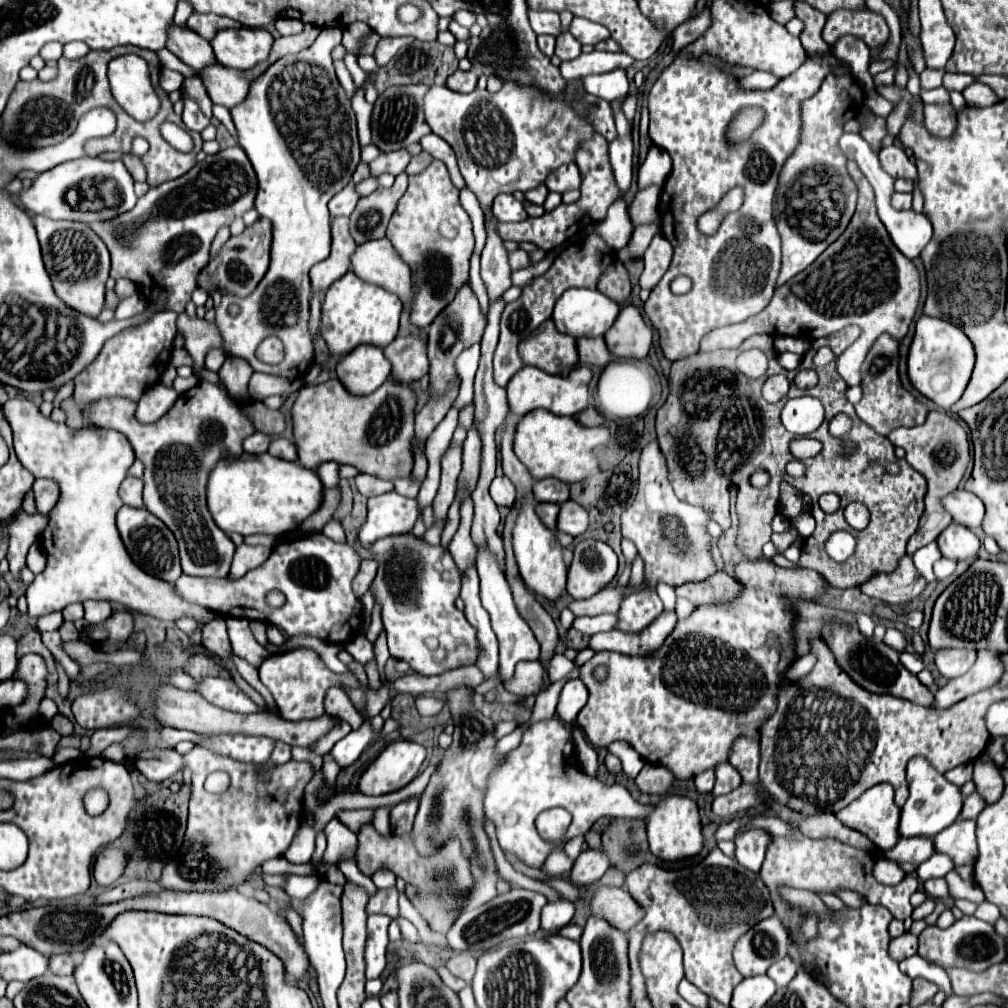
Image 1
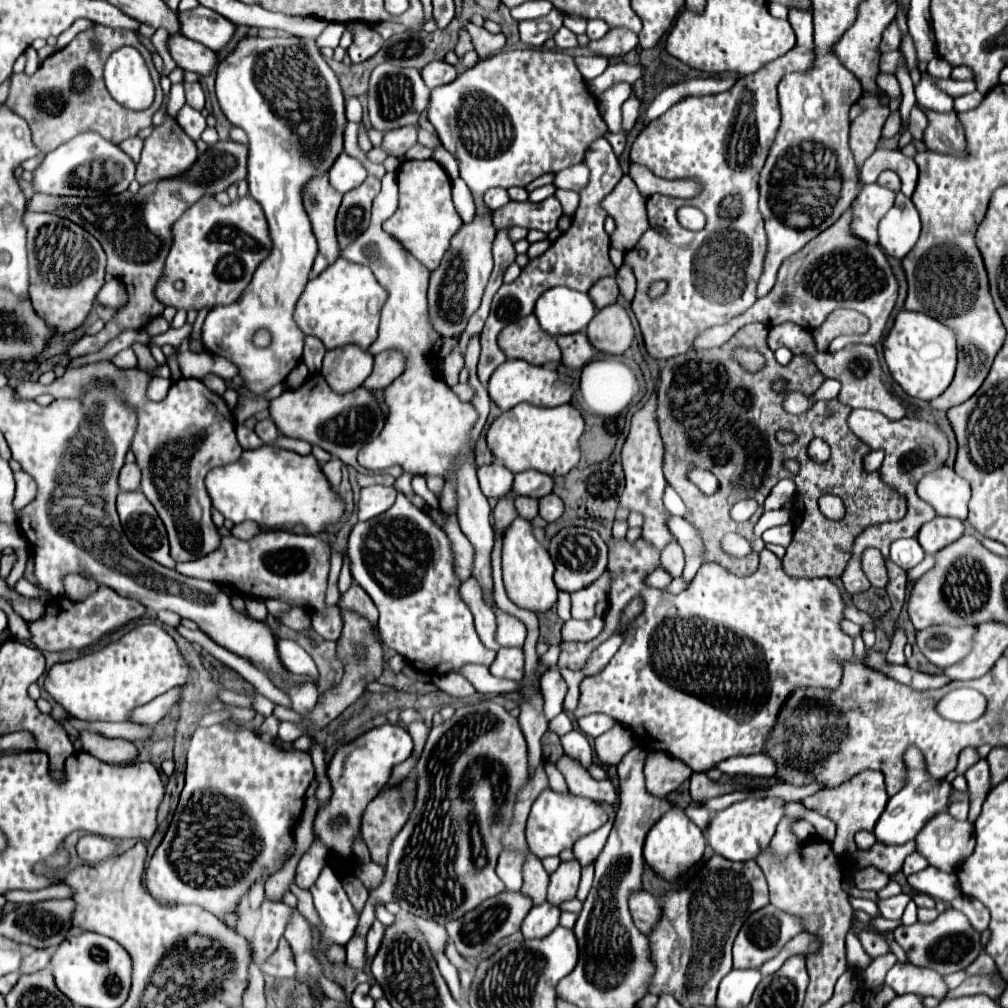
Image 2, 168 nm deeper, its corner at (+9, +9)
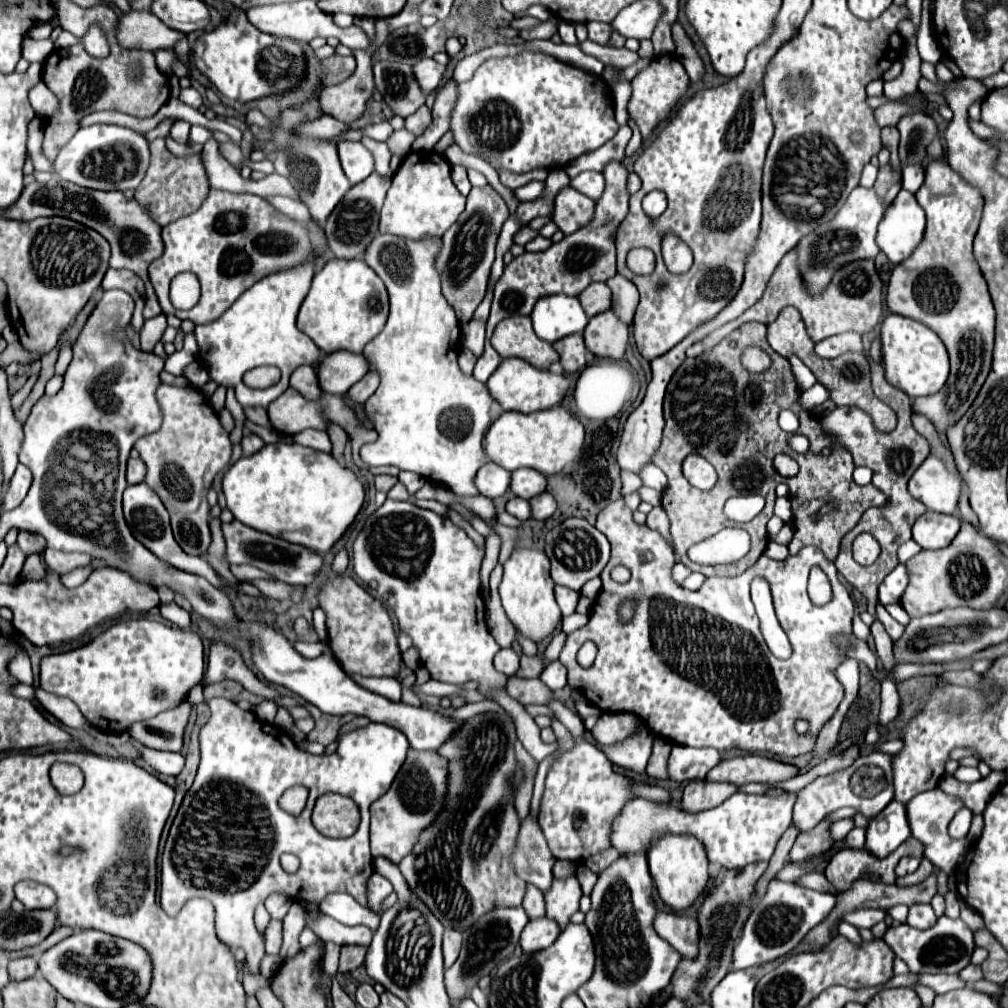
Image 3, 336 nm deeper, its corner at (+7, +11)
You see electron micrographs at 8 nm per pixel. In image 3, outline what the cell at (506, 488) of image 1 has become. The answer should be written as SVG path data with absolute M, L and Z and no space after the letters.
M487 462L475 476L477 490L487 498L499 498L509 490L511 472L495 462Z

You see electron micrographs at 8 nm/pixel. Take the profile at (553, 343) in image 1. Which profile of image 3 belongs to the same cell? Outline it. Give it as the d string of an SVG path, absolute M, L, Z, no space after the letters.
M511 316L501 320L493 332L491 344L501 354L501 358L517 356L531 366L543 370L547 370L551 362L559 360L553 344L541 340L535 334L529 316Z

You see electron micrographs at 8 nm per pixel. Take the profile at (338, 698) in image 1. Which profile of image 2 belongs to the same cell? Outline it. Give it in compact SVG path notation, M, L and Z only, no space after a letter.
M279 640L277 648L279 648L281 662L285 664L285 668L289 672L293 672L293 674L309 674L309 676L319 678L319 672L317 672L317 666L315 666L313 658L297 642Z

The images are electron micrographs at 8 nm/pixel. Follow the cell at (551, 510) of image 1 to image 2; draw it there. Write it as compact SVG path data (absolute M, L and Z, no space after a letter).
M517 496L515 498L515 510L525 520L533 520L537 516L537 508L539 508L539 504L533 498L527 498L527 496Z

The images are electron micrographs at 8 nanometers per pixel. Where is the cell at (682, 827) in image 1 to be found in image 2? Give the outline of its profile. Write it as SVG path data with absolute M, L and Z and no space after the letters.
M671 810L671 814L663 816L647 834L643 856L655 874L659 874L667 882L679 880L691 866L701 862L705 852L703 832L683 814L683 810Z

